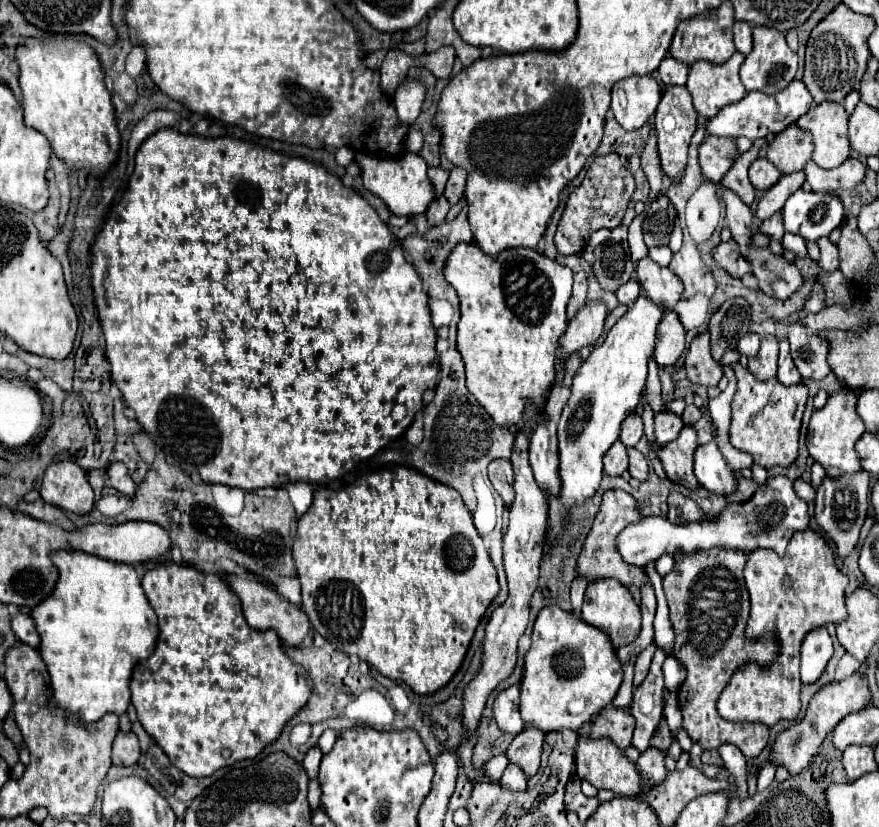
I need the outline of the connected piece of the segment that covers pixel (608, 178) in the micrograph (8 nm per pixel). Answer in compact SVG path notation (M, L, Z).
M611 152L605 156L595 156L593 164L589 166L583 182L569 194L569 200L565 204L565 212L561 216L561 222L557 226L555 234L555 246L559 254L581 254L585 246L589 244L589 236L595 230L601 228L615 228L621 224L625 210L629 206L629 200L633 196L635 182L629 168L623 164L621 156Z

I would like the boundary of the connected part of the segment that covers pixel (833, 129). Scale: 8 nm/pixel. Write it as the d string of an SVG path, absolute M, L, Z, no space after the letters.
M821 102L811 106L811 110L797 120L799 128L811 130L815 150L813 162L821 168L835 168L843 164L851 154L849 134L847 134L847 114L843 104Z

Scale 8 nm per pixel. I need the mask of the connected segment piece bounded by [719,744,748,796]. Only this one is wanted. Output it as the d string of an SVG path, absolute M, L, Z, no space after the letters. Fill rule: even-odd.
M723 744L719 748L723 760L725 760L725 768L735 776L735 786L737 786L738 794L748 796L747 787L747 760L741 754L741 750L733 744Z

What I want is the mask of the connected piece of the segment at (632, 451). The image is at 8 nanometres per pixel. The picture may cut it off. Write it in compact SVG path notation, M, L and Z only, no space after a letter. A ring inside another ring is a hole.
M629 448L629 472L635 480L645 482L649 478L649 460L637 448Z

